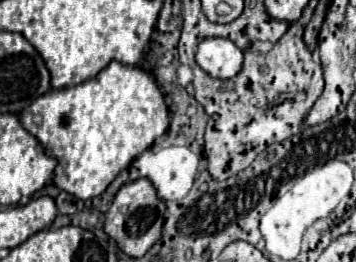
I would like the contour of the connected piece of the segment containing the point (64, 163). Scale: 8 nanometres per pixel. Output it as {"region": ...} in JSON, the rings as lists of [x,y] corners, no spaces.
{"region":[[[112,62],[98,76],[78,86],[36,98],[22,110],[20,122],[36,136],[44,152],[58,160],[54,184],[80,200],[88,200],[100,196],[120,170],[128,168],[138,154],[168,130],[170,116],[164,96],[148,72]]]}

